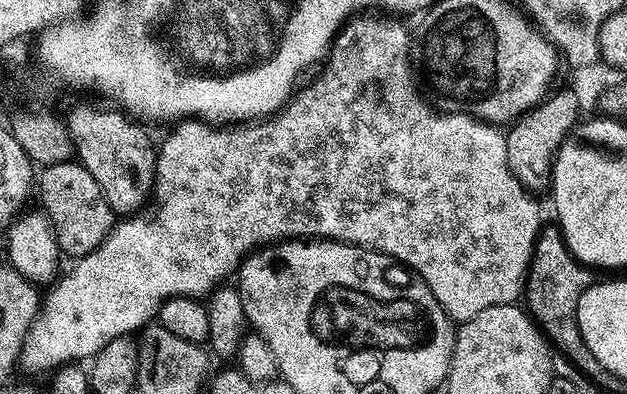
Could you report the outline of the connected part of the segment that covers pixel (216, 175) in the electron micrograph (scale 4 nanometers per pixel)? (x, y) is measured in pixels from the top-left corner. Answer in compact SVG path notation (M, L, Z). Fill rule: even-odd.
M357 16L348 21L331 43L329 57L322 67L324 70L320 72L319 79L309 83L303 91L300 89L282 110L262 120L255 120L250 124L231 124L226 128L216 128L214 125L198 120L180 121L174 127L176 130L164 140L163 146L161 142L155 156L155 188L153 191L155 214L149 215L148 218L127 216L116 221L107 239L96 250L78 259L72 265L75 267L67 275L64 273L46 291L41 302L41 309L35 315L35 322L32 323L23 340L18 365L39 374L42 370L51 372L60 366L90 360L97 352L101 352L101 348L105 348L105 344L109 344L109 340L134 335L148 324L154 323L161 304L165 304L165 300L170 298L206 299L216 287L228 281L226 278L230 274L232 277L238 271L248 254L253 254L264 246L288 240L345 242L349 246L361 246L365 250L377 250L381 254L388 254L396 262L410 268L422 278L423 283L428 286L441 304L443 311L455 324L469 321L473 316L477 316L477 312L485 312L485 308L490 306L510 306L518 303L525 286L525 275L535 247L535 237L541 229L539 206L531 199L534 197L520 186L507 167L507 139L502 129L486 122L480 122L479 119L471 118L468 114L442 113L432 108L426 101L423 103L419 99L411 84L411 68L407 64L409 30L408 27L406 30L399 22L402 21L391 16Z

